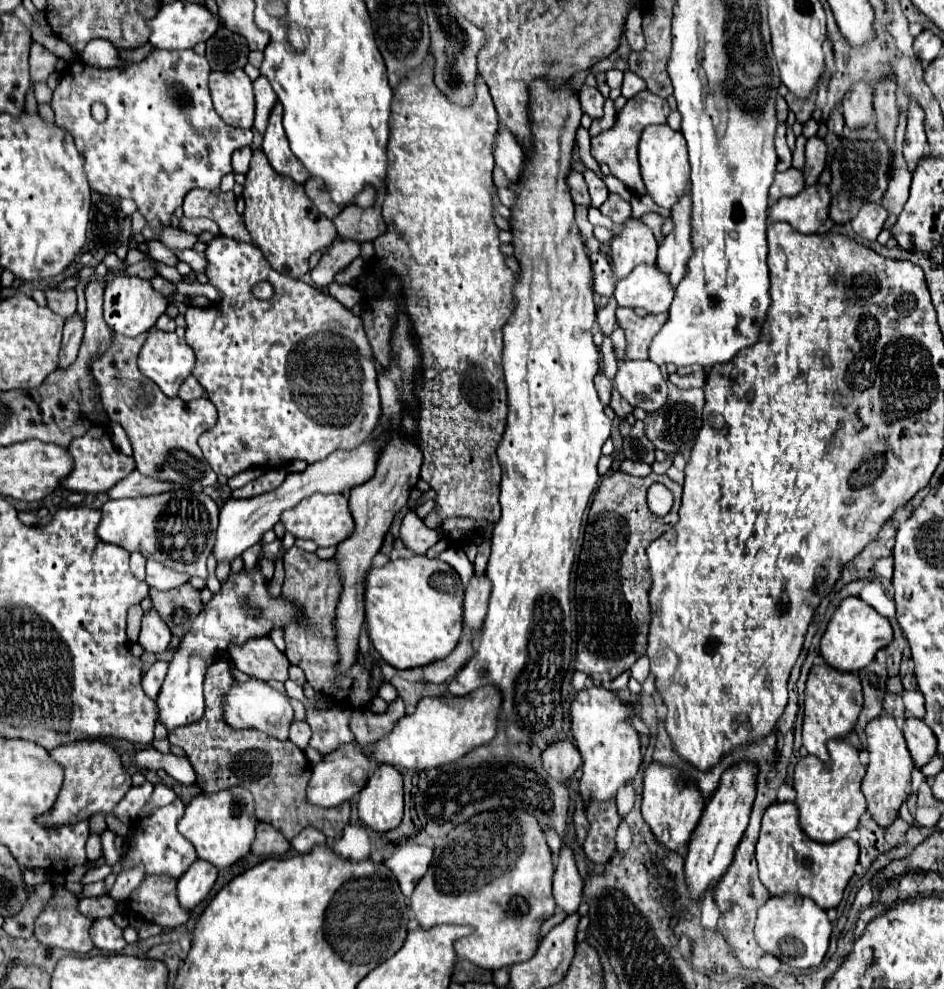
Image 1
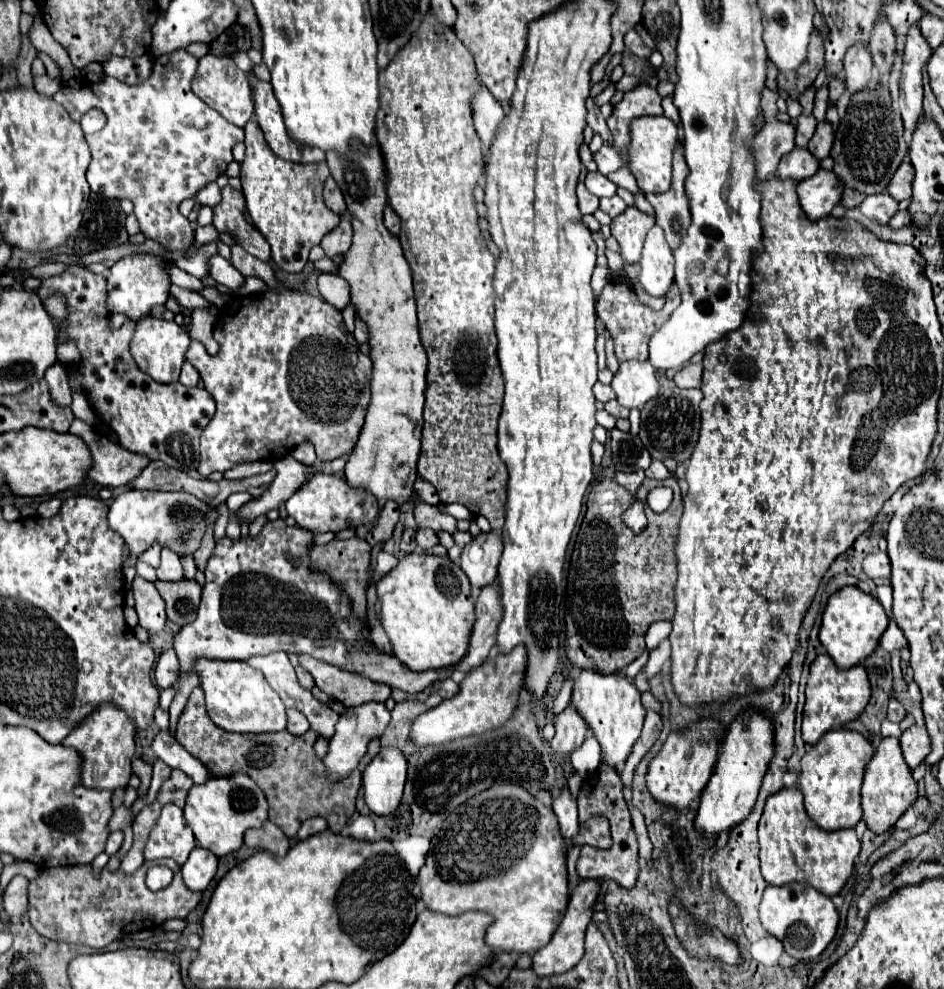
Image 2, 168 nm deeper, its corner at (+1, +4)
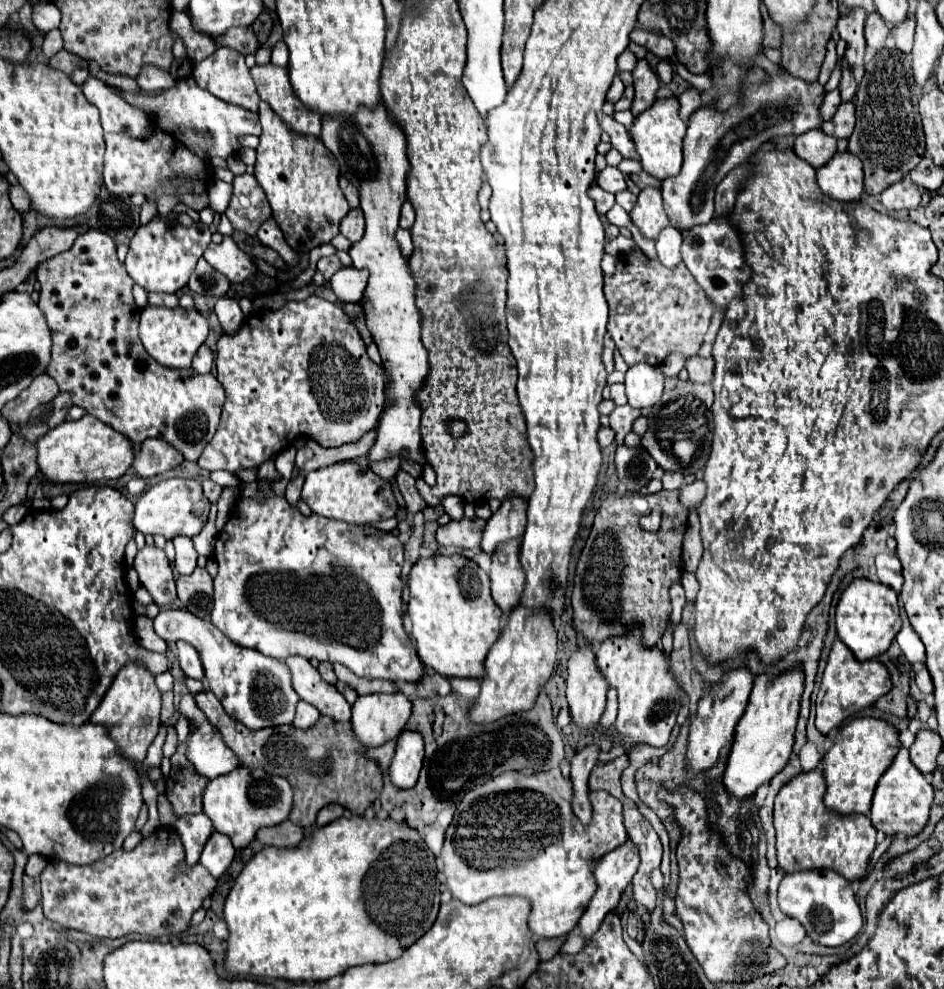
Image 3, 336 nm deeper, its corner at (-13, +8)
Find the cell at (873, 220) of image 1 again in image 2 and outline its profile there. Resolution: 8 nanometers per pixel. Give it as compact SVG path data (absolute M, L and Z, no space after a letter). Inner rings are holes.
M884 191L884 193L878 193L878 195L872 195L872 197L866 197L860 205L860 211L870 217L870 219L876 219L878 223L886 225L898 211L898 203L894 201L894 197Z

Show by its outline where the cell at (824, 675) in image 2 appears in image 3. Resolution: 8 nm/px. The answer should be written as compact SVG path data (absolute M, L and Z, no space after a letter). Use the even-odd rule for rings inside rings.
M836 639L822 675L822 691L824 697L816 707L816 729L828 735L832 729L840 727L840 723L844 723L848 717L870 707L872 703L876 703L878 697L886 695L890 691L890 675L886 673L886 667L878 659L858 661L850 653L850 649L840 639Z

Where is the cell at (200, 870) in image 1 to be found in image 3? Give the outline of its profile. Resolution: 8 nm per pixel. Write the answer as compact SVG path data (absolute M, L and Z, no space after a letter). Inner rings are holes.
M214 831L200 855L200 863L210 871L212 877L220 877L234 859L234 847L230 845L230 839L218 831Z

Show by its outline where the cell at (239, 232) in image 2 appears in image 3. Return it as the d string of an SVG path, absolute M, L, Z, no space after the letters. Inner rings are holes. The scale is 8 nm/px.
M244 173L240 177L234 177L232 185L234 193L226 209L226 217L230 219L234 229L256 237L260 225L272 215L268 199L254 175Z

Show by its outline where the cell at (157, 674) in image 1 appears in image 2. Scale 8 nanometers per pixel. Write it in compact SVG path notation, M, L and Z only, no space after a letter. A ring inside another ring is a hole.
M168 649L164 651L158 661L156 661L156 669L154 669L154 677L156 677L156 685L160 689L166 689L166 687L174 687L176 685L176 677L180 673L180 663L178 663L178 657L176 657L176 651L174 649Z

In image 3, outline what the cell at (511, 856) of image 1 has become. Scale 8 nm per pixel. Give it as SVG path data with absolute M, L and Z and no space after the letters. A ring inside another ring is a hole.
M552 769L550 773L538 773L530 777L520 771L506 771L486 781L484 785L478 785L472 791L468 791L456 807L440 853L444 861L446 885L452 897L466 905L476 905L490 897L502 895L526 897L532 907L528 915L528 927L534 935L546 939L568 935L576 927L578 919L582 917L596 891L590 859L624 845L628 839L622 817L622 803L616 797L612 797L606 791L590 791L594 815L590 825L582 825L572 813L570 795L570 779L564 779L560 769Z

